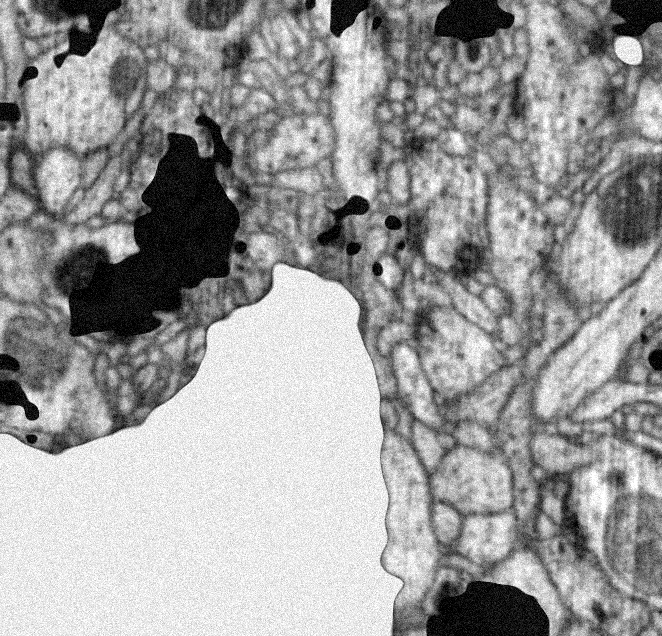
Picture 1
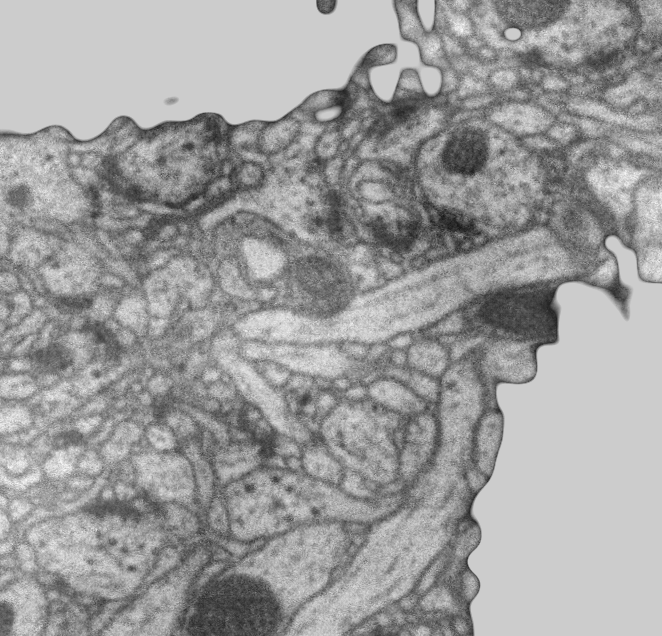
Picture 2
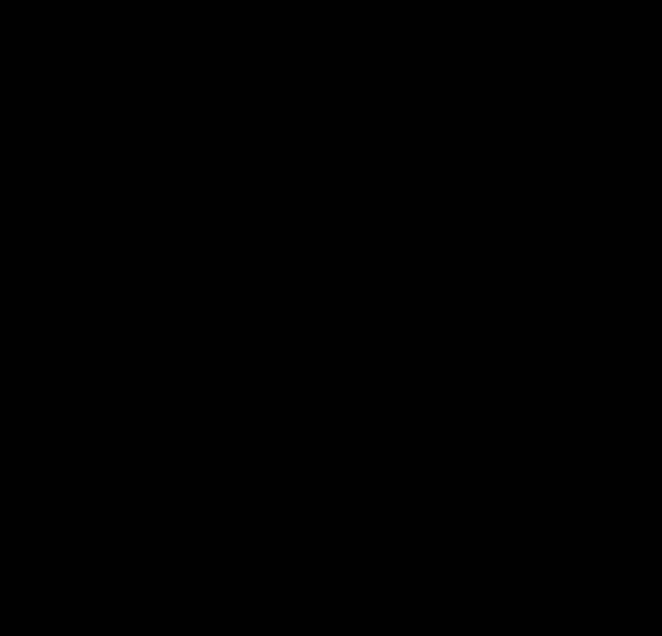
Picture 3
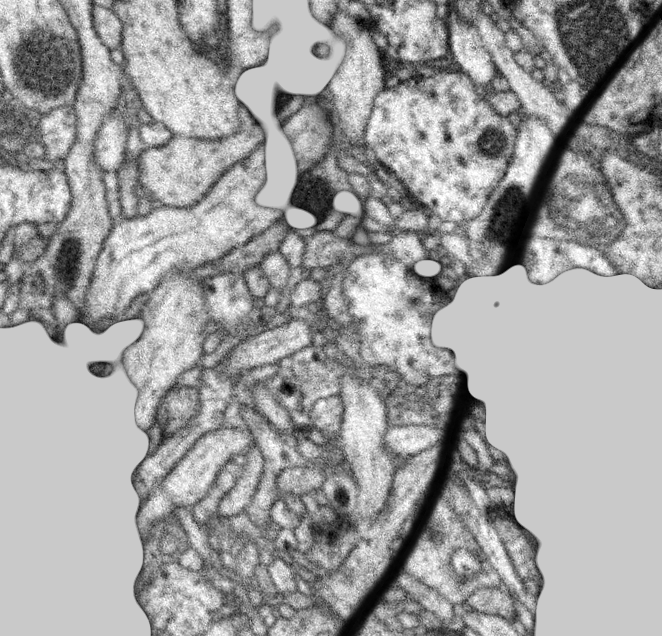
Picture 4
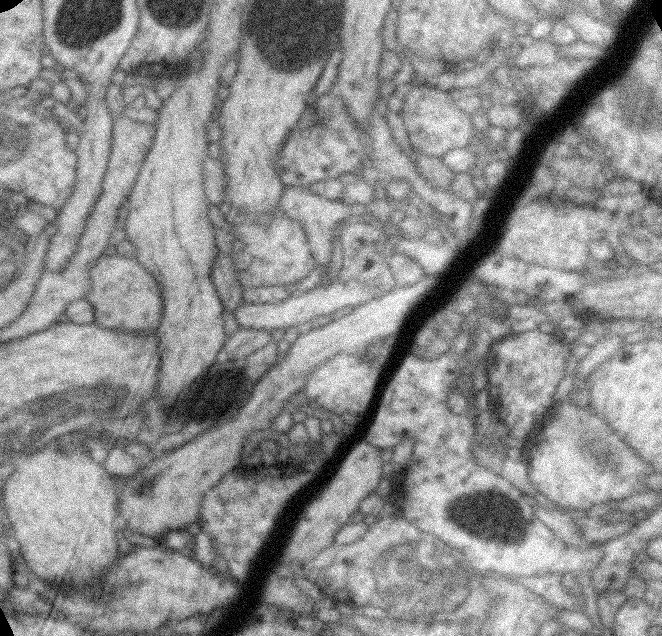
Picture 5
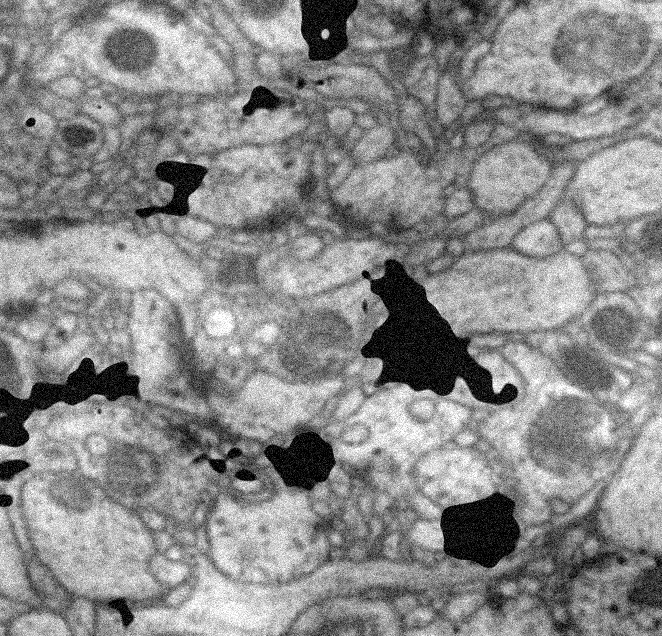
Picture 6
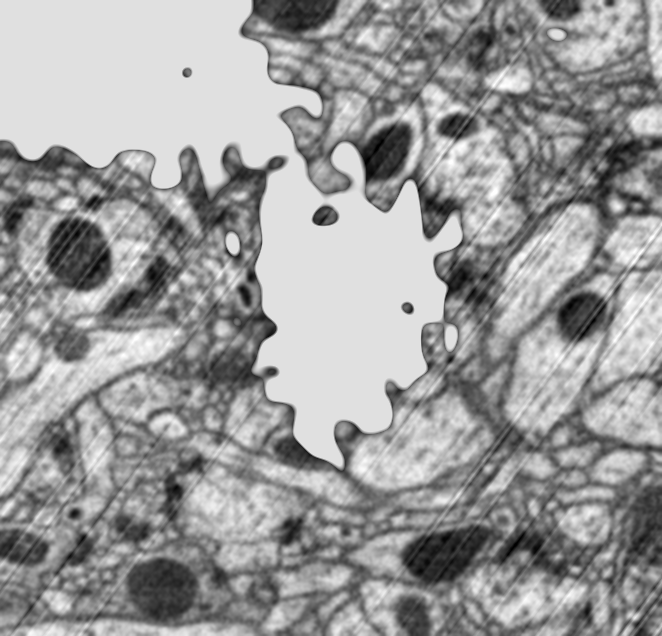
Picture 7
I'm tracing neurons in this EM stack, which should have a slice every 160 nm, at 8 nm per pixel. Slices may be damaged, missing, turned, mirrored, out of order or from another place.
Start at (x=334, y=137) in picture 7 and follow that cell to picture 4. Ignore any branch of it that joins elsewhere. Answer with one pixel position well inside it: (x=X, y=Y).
(x=564, y=196)

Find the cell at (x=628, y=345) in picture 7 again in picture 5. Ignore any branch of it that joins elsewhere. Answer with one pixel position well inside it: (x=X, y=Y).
(x=60, y=505)

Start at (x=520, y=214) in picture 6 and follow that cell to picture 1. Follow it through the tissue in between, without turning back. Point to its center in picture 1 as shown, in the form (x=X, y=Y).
(x=424, y=439)

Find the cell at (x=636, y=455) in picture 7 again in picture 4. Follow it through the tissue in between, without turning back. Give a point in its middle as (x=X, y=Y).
(x=109, y=150)

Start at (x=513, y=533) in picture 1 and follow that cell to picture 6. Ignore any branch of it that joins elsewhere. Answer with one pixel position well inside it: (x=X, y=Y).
(x=566, y=215)

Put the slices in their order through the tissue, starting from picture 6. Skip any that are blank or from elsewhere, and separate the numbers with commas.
6, 1, 2, 5, 4, 7

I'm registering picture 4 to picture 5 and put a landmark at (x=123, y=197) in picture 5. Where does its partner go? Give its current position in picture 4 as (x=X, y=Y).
(x=94, y=243)

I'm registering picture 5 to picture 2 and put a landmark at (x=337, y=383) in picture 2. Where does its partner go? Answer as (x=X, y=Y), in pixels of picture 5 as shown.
(x=325, y=282)

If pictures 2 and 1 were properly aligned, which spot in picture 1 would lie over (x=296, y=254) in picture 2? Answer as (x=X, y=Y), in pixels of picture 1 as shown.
(x=265, y=284)

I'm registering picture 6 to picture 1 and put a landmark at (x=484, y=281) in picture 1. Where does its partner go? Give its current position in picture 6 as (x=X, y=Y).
(x=316, y=160)

